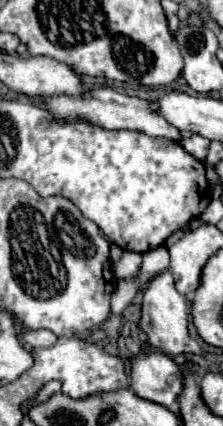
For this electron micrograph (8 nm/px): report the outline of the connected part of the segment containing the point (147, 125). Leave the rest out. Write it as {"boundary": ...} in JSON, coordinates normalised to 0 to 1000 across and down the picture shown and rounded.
{"boundary":[[[435,207],[435,211],[399,211],[381,225],[256,225],[256,230],[220,230],[211,239],[184,235],[139,235],[148,244],[211,254],[220,263],[238,263],[247,277],[283,277],[283,282],[390,282],[408,291],[489,300],[489,305],[623,305],[650,310],[659,319],[713,319],[713,324],[758,324],[803,333],[812,329],[812,310],[803,300],[776,300],[776,291],[758,291],[731,272],[704,272],[704,263],[686,263],[686,244],[668,244],[668,235],[632,235],[632,230],[578,230],[570,221],[534,221],[507,207]]]}

